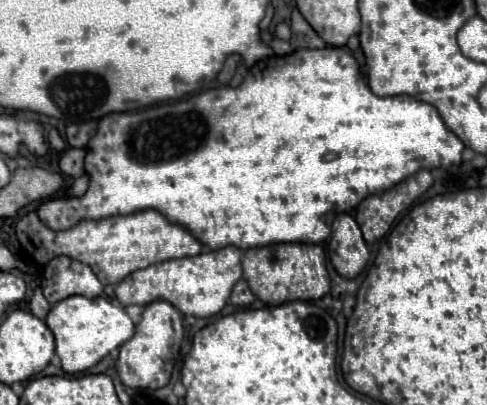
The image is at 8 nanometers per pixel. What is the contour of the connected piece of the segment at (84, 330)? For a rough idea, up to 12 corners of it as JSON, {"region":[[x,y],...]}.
{"region":[[103,295],[68,296],[46,316],[68,374],[92,368],[134,334]]}

